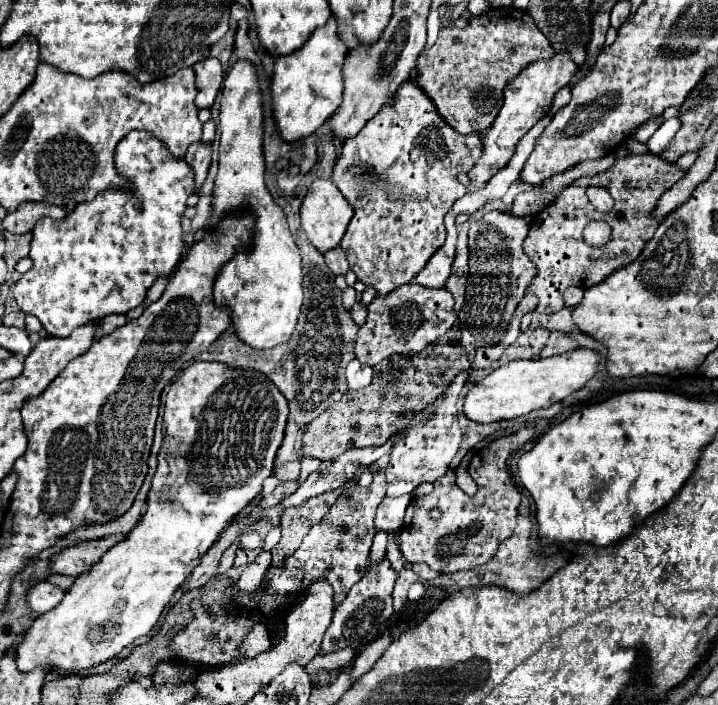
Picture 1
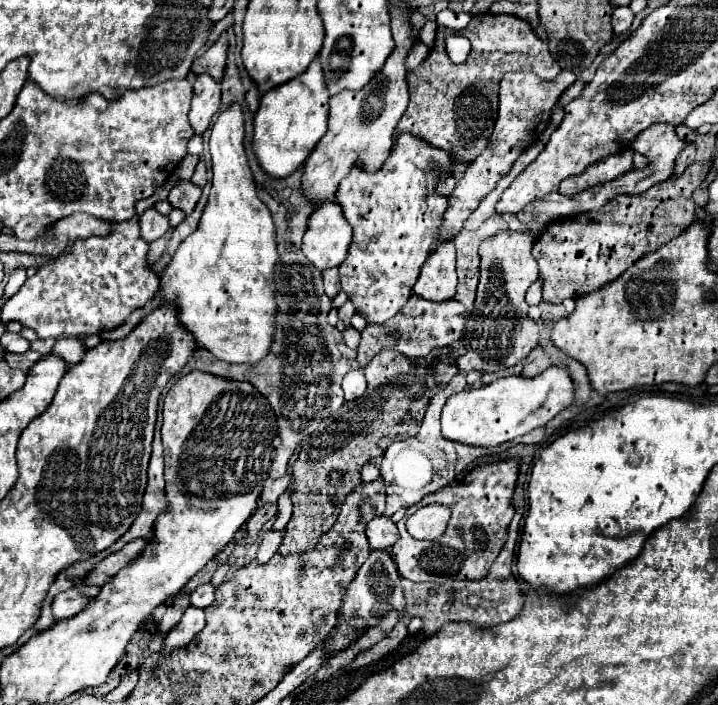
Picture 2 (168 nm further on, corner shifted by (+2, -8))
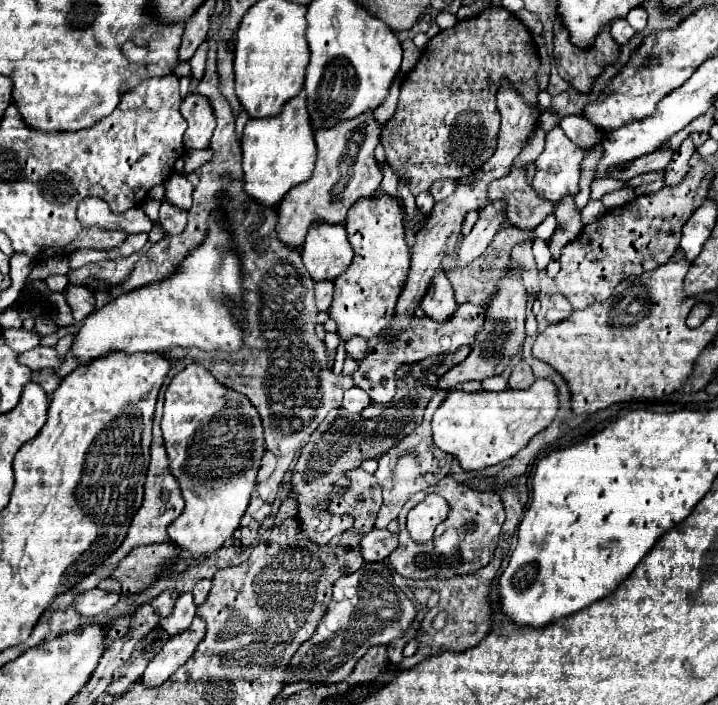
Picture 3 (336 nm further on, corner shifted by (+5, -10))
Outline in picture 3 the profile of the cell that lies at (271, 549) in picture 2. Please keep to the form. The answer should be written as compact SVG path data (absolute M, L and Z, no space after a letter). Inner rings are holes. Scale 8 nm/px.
M290 490L290 492L288 492L288 496L286 496L286 500L280 504L280 510L278 510L278 516L274 518L274 522L276 522L276 524L280 524L280 522L284 522L286 518L290 518L290 516L296 516L296 512L298 512L296 494Z

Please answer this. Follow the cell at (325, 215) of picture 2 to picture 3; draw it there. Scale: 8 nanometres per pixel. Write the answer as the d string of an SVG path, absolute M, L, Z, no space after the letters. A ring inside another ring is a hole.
M316 224L310 228L302 248L302 262L314 282L336 280L352 258L354 252L344 226Z

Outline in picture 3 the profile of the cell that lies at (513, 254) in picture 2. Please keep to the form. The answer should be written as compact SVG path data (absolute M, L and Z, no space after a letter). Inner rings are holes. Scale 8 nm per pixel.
M512 268L510 272L506 272L500 282L498 282L498 292L492 296L490 306L486 308L486 322L484 322L484 330L476 334L476 342L472 344L472 352L470 356L456 364L454 368L450 368L440 380L438 380L438 390L454 390L460 384L468 382L468 380L484 380L496 374L502 374L504 368L508 366L510 358L516 356L516 352L520 350L526 332L524 332L524 320L526 320L526 290L522 286L522 278L520 272L516 268Z

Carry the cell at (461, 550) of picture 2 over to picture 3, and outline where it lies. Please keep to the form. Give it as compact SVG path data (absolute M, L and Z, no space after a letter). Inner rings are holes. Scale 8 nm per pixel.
M446 476L438 484L434 484L428 490L418 492L408 500L408 504L400 510L398 524L400 524L400 544L390 554L392 568L412 580L426 580L426 578L452 578L460 574L470 574L482 566L486 566L492 558L492 552L496 548L496 536L500 532L500 526L504 522L504 506L496 492L478 492L472 490L454 478ZM426 494L440 494L450 510L447 518L436 528L446 528L440 537L434 537L426 543L412 542L408 530L404 528L404 518L420 500L424 500Z

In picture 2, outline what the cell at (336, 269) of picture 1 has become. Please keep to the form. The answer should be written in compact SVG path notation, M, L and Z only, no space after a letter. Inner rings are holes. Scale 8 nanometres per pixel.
M329 268L323 272L323 278L325 278L325 294L329 298L335 298L337 292L341 290L341 284L339 284L339 270L337 268Z

